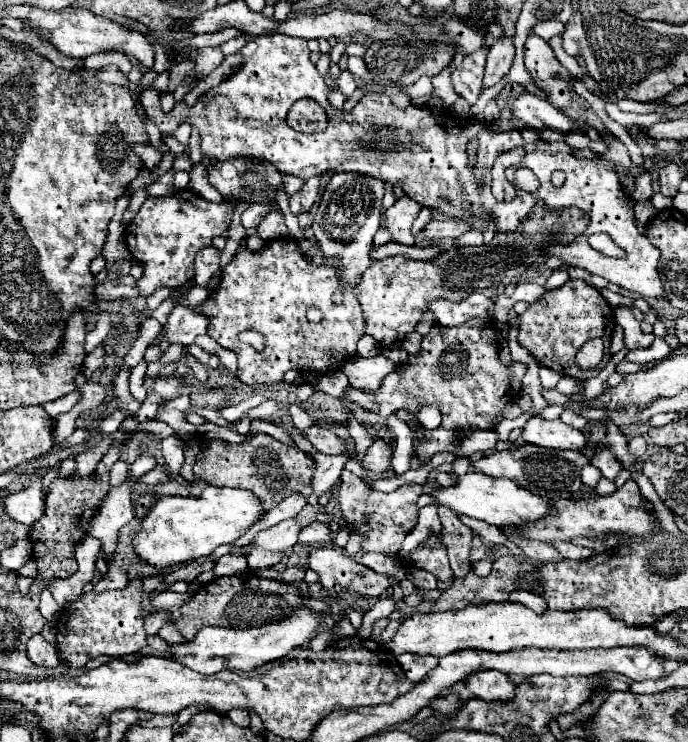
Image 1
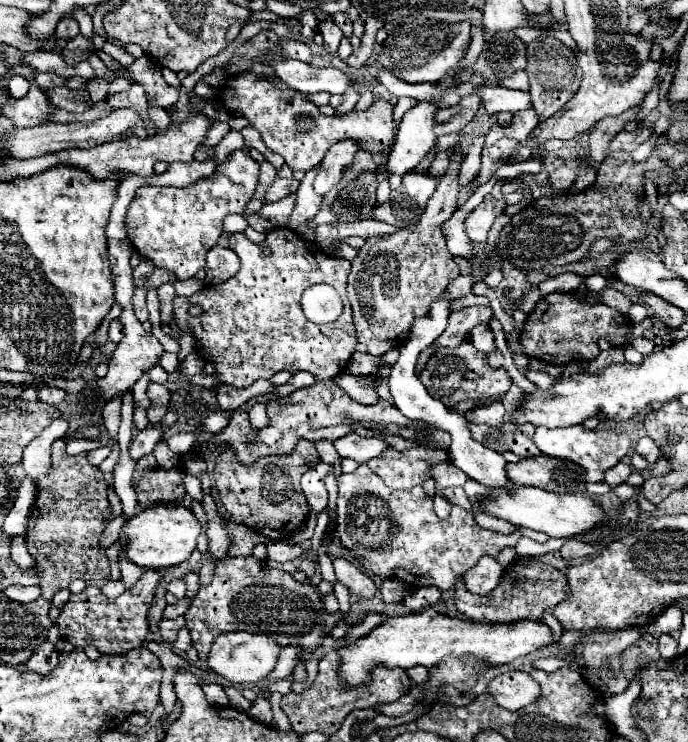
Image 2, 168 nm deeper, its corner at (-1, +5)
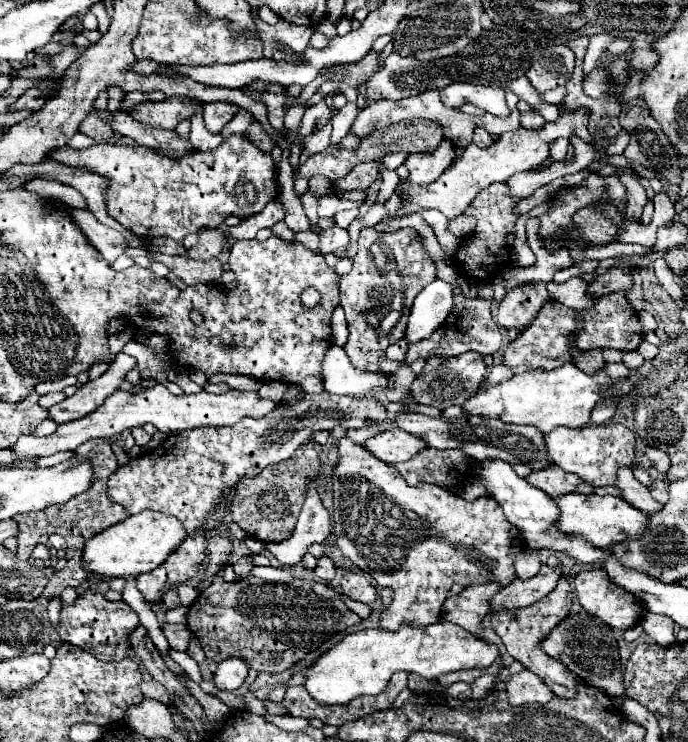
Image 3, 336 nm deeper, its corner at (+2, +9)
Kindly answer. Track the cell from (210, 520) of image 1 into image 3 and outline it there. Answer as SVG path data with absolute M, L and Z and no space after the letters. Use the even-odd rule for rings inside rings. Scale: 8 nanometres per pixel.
M142 511L138 515L130 515L122 523L96 533L84 543L84 571L124 579L136 577L140 573L150 573L168 557L168 553L172 553L172 549L176 549L180 541L184 541L184 527L180 525L180 521L176 521L176 517L158 511Z

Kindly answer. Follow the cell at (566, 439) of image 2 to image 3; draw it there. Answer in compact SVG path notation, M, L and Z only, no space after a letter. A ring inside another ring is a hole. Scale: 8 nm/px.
M588 425L578 429L554 429L544 437L548 445L548 455L554 465L564 469L566 473L574 473L586 483L600 487L600 485L616 485L616 473L622 467L636 467L636 435L620 425Z

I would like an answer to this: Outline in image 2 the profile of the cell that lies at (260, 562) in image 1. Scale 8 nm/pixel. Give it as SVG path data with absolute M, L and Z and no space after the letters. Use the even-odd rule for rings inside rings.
M267 541L267 559L269 561L291 561L303 553L303 547L299 545L289 545L287 541Z

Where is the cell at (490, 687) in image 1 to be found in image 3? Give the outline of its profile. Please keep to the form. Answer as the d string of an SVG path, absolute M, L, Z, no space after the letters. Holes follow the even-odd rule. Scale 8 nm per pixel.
M528 669L508 679L506 693L508 693L510 705L514 707L526 705L526 703L548 703L550 699L554 699L554 693L550 691L550 687Z

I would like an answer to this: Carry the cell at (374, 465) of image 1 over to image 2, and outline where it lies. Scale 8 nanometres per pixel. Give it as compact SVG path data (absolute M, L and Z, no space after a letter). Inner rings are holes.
M413 447L405 451L385 449L379 457L371 459L367 467L383 479L391 489L411 489L429 477L427 467L447 459L447 451L431 447Z

